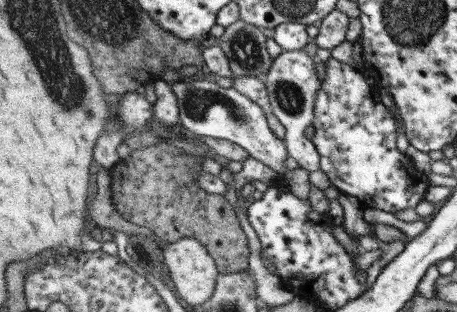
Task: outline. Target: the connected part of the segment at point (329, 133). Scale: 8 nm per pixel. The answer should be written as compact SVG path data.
M332 57L324 65L325 78L315 94L312 120L315 134L311 142L318 154L318 169L340 193L355 197L362 210L373 208L394 214L403 208L415 208L424 199L429 186L423 174L413 167L413 161L397 150L394 118L381 107L377 94L373 94L358 68Z

